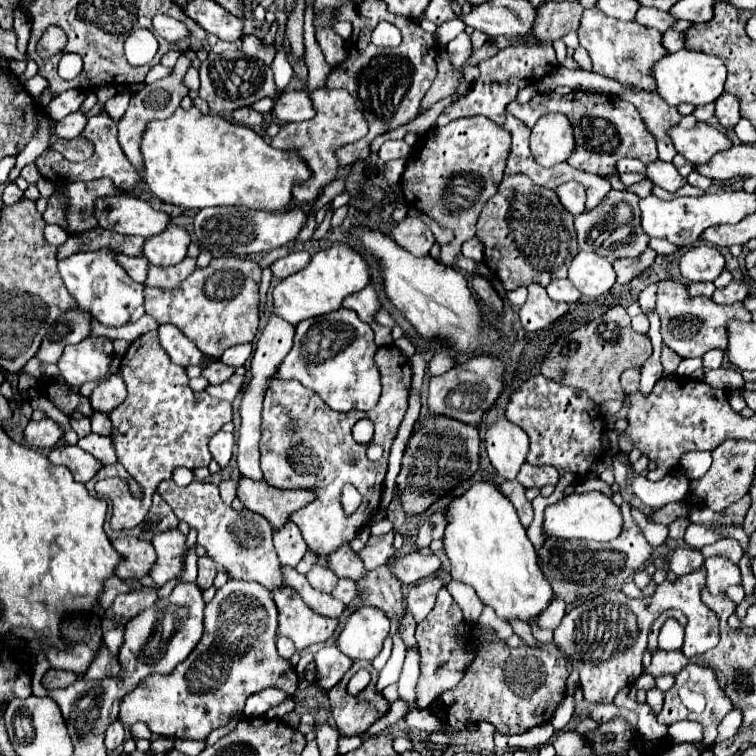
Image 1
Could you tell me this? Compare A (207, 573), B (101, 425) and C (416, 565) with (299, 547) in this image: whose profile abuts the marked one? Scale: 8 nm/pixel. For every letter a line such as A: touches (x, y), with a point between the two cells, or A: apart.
A: apart
B: apart
C: apart

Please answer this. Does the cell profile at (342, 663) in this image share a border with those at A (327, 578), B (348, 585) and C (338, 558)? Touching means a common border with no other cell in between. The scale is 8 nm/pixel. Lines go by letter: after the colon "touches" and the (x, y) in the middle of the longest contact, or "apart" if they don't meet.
A: apart
B: apart
C: apart

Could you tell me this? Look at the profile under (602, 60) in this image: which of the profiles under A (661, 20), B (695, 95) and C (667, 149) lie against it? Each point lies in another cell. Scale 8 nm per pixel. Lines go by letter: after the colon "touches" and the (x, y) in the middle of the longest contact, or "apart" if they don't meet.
A: touches (648, 26)
B: touches (651, 73)
C: touches (646, 90)

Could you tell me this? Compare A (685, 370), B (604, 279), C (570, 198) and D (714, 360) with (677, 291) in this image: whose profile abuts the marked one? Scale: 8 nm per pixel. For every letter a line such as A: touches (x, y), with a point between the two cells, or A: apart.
A: touches (691, 357)
B: apart
C: apart
D: touches (713, 349)

